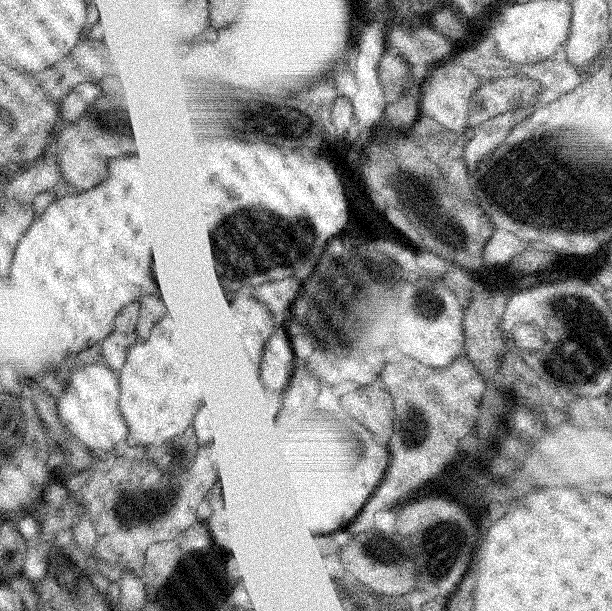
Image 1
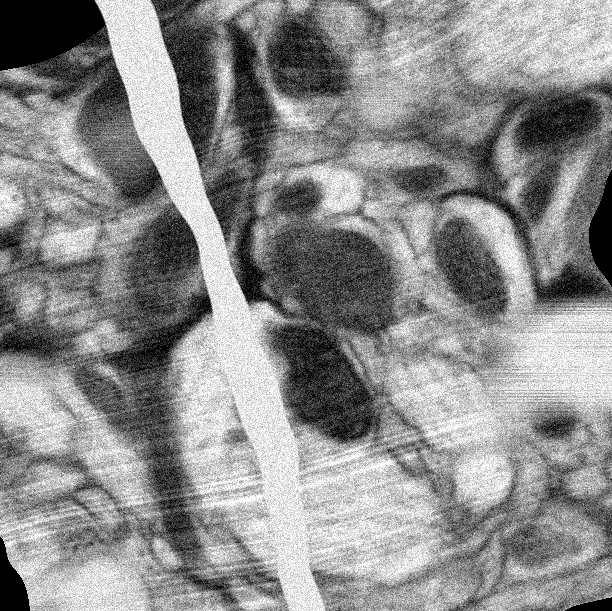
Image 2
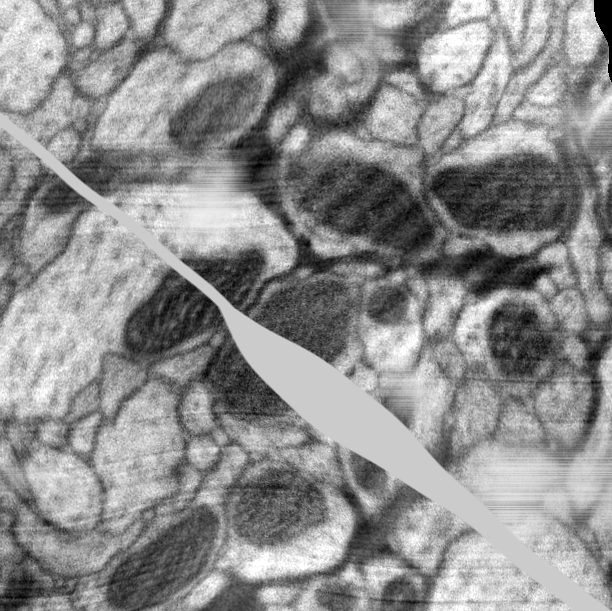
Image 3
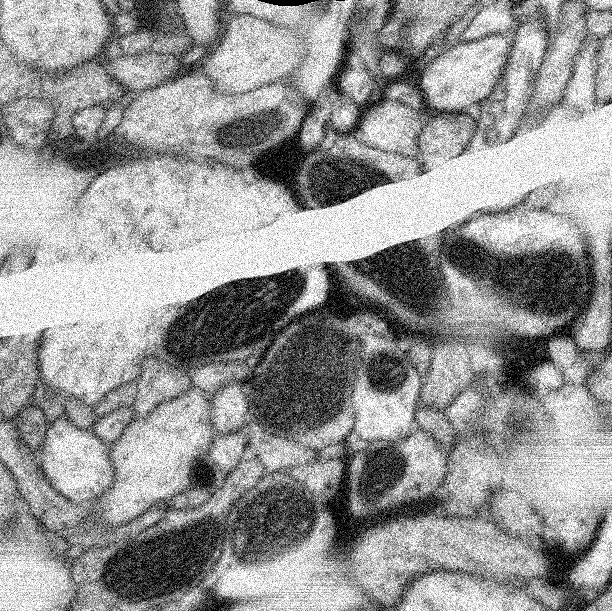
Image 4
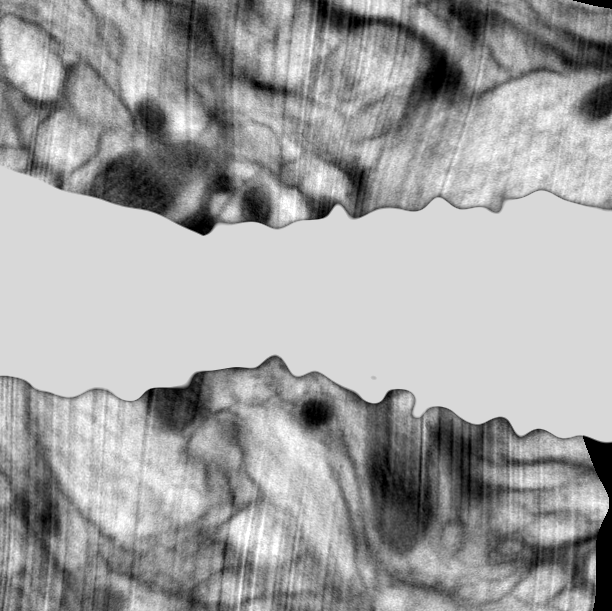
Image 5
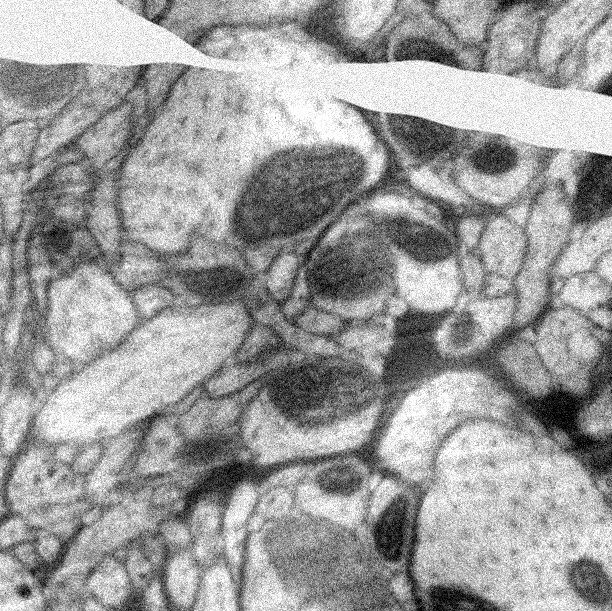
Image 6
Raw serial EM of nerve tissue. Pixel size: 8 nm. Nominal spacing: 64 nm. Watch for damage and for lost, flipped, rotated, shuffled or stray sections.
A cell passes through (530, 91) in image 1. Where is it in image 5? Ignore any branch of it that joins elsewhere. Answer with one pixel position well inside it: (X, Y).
(86, 90)

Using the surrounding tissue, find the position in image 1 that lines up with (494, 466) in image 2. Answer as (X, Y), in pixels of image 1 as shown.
(94, 419)

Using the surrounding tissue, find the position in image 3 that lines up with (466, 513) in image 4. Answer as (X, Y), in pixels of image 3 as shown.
(474, 432)

